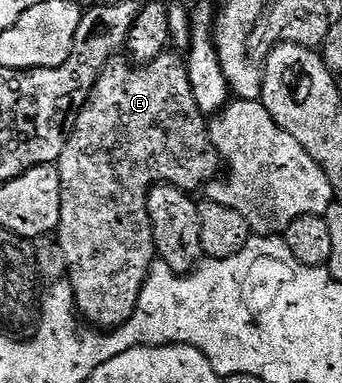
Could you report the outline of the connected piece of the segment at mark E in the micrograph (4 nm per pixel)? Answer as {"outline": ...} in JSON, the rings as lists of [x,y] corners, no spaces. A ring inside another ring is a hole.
{"outline":[[[164,54],[155,58],[150,64],[134,66],[128,59],[114,58],[110,60],[107,67],[101,72],[101,77],[95,82],[79,118],[69,135],[67,146],[63,146],[63,154],[57,159],[55,165],[59,178],[61,179],[61,218],[55,233],[57,240],[67,258],[68,270],[67,279],[72,286],[72,290],[77,289],[77,276],[149,276],[150,267],[156,263],[157,255],[154,246],[152,224],[145,224],[149,217],[147,202],[149,201],[149,191],[158,184],[170,184],[180,188],[182,192],[190,194],[196,193],[196,188],[204,189],[206,185],[214,179],[217,167],[222,167],[223,161],[217,153],[217,147],[213,144],[209,136],[209,126],[206,113],[199,110],[195,102],[195,94],[191,90],[189,81],[189,70],[184,59],[177,56]]]}

